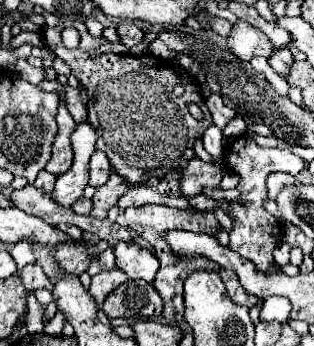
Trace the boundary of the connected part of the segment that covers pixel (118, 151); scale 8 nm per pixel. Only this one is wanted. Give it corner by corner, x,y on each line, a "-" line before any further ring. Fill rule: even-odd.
73,21
69,23
59,23
57,27
45,27
42,31
43,41
57,57
61,57
69,69
73,71
73,75
79,79
79,83
87,89
89,95
89,121
91,125
95,125
97,129
97,149
101,149
109,161
111,167
123,175
131,185
139,185
141,181
149,179
149,177
163,177
167,173
173,173
177,167
183,167
191,157
195,157
193,153
193,141
197,137
201,137
201,133
211,125
211,115
209,109
205,105
205,99
199,95
197,85
193,83
191,87
191,77
185,75
181,69
169,67
163,59
157,59
153,55
143,55
143,57
133,57
133,55
113,55
113,53
105,53
105,55
87,55
81,53
81,49
75,51
67,51
59,41
61,41
61,31
73,25
-
175,85
185,85
185,95
177,97
173,93
-
195,101
201,109
203,109
203,119
197,121
191,117
191,113
187,111
187,103

